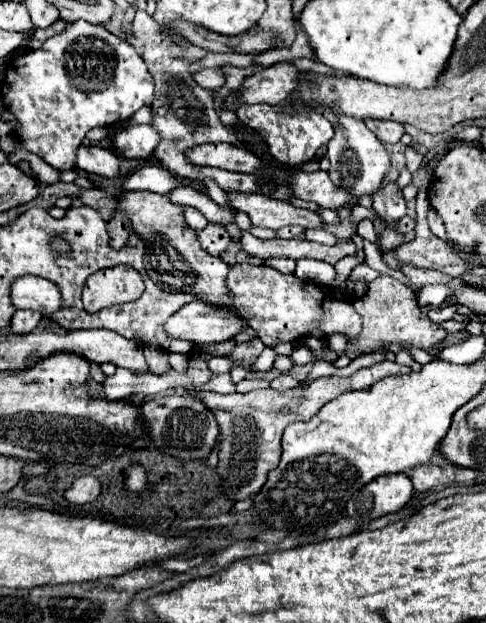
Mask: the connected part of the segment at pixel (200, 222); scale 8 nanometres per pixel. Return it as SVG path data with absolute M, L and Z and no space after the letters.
M185 208L185 218L187 218L187 222L189 222L189 226L191 228L195 228L195 230L203 230L207 224L209 224L209 220L199 212L199 210L195 210L195 208Z

